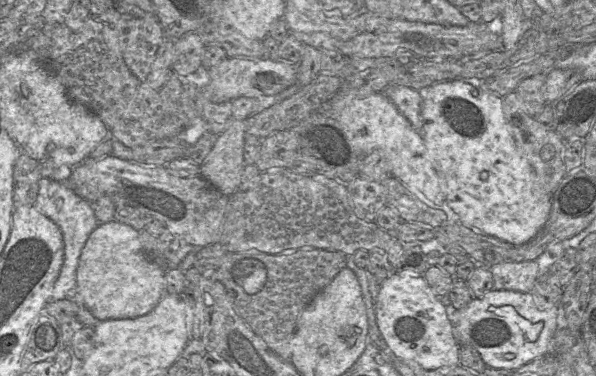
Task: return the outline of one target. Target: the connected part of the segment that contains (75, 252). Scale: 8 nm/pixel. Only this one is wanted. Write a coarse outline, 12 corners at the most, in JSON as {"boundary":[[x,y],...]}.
{"boundary":[[41,177],[36,208],[61,230],[52,300],[76,297],[82,249],[99,225],[67,182]]}

